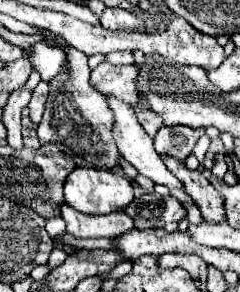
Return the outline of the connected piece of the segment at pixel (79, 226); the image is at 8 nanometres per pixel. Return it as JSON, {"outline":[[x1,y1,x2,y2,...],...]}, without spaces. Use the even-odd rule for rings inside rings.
{"outline":[[67,203,61,205,61,217,65,221,65,231,77,239,97,239,97,237,119,237,133,229,133,219,119,213,109,215,85,215,69,207]]}

